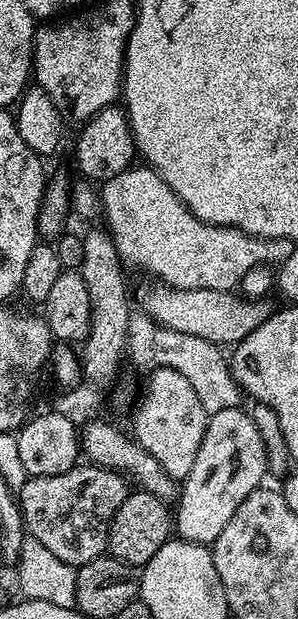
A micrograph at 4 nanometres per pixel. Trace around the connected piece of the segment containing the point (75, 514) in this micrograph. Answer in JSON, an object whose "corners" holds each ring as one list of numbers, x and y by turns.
{"corners":[[77,465,60,475,53,477,41,477,36,475,28,478,22,487,18,488,17,500,20,512,23,514,23,526,26,534,32,535,53,557,57,557,62,563,76,569,85,566,89,561,100,558,107,551,107,534,109,525,113,521,113,513,125,501,129,494,129,483,120,472,108,471,106,467,94,465]]}

